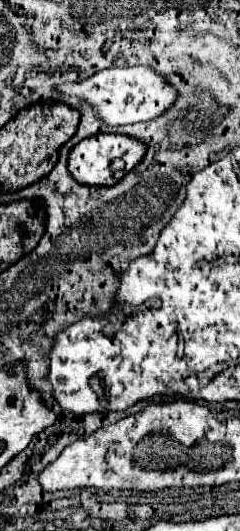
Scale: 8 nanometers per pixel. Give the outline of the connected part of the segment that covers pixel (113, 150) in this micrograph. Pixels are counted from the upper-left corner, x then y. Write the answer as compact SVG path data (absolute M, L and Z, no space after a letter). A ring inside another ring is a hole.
M97 133L93 137L87 137L83 139L81 143L77 143L71 151L69 151L69 157L67 157L67 169L71 173L71 177L81 183L81 185L89 185L89 187L111 187L115 185L119 179L123 179L123 175L127 171L131 171L141 155L143 155L145 147L143 143L139 143L137 139L131 139L131 137L125 137L125 135L113 135L113 133ZM113 159L123 159L125 167L121 171L111 171L109 169L109 163Z

